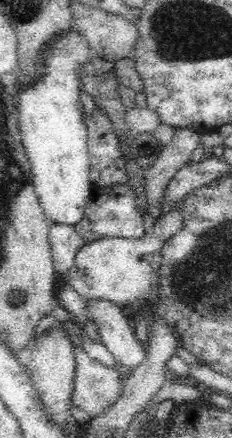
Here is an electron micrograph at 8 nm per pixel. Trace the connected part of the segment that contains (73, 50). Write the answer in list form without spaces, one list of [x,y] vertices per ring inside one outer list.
[[[71,24],[69,33],[56,37],[45,48],[45,57],[41,60],[45,64],[43,77],[37,78],[33,85],[20,89],[16,94],[16,105],[19,114],[19,130],[27,159],[33,172],[33,183],[40,208],[49,223],[74,225],[84,218],[84,213],[91,191],[94,188],[90,181],[90,155],[88,155],[88,130],[83,122],[80,111],[80,68],[86,66],[95,58],[88,41]]]

